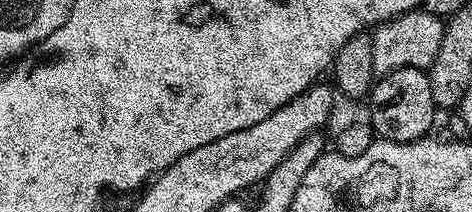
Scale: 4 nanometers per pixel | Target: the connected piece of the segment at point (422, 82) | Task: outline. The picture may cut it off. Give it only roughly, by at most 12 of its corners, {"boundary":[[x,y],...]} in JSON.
{"boundary":[[401,67],[374,81],[368,121],[387,142],[433,126],[428,73]]}

